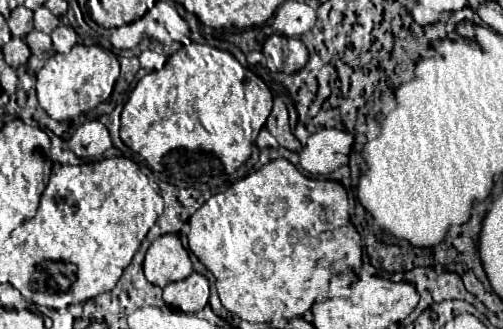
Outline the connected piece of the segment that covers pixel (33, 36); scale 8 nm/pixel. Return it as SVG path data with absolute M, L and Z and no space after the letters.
M31 30L29 36L25 36L25 44L31 48L31 52L35 56L43 56L51 48L51 38L49 38L49 34L45 34L41 30Z

